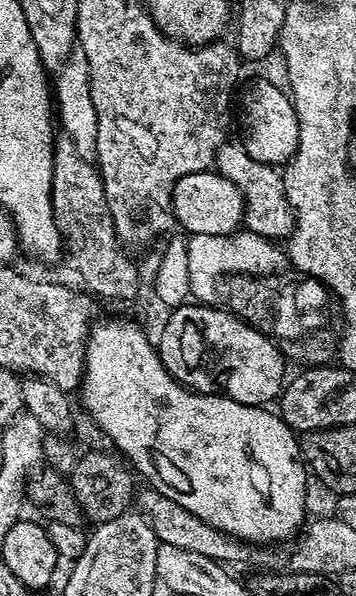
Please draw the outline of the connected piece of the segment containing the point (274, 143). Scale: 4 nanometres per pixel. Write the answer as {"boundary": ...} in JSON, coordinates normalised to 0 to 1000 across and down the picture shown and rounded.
{"boundary":[[[716,131],[685,151],[680,146],[674,168],[677,208],[685,213],[677,242],[691,255],[711,268],[750,277],[803,277],[829,260],[843,228],[831,185],[815,159],[750,131]]]}

